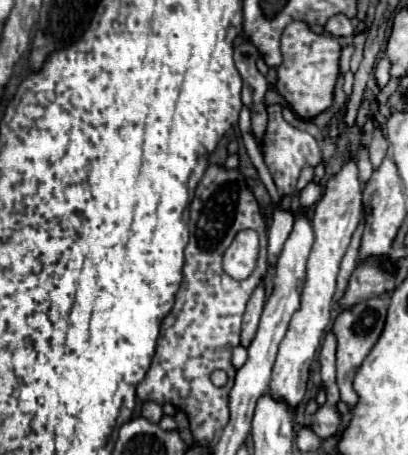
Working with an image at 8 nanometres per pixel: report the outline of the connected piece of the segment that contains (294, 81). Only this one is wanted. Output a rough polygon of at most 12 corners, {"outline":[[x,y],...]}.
{"outline":[[293,21],[281,37],[277,91],[301,119],[331,107],[335,37]]}

